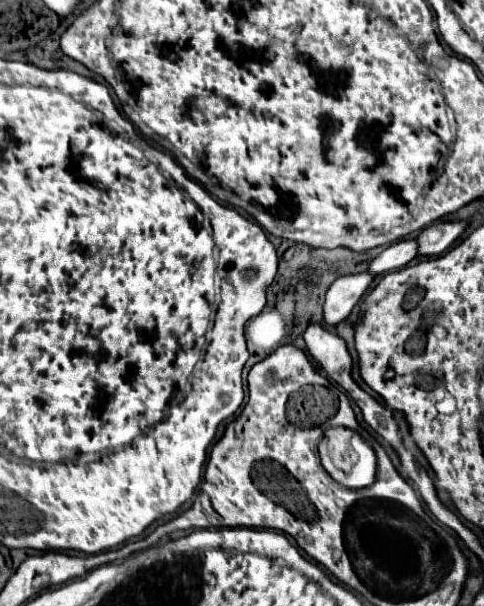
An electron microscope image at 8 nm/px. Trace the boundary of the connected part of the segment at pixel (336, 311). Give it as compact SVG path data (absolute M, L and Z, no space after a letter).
M369 271L339 277L327 291L325 307L323 307L323 321L327 325L337 325L339 321L347 319L351 309L369 289L371 281L373 281L373 275Z

